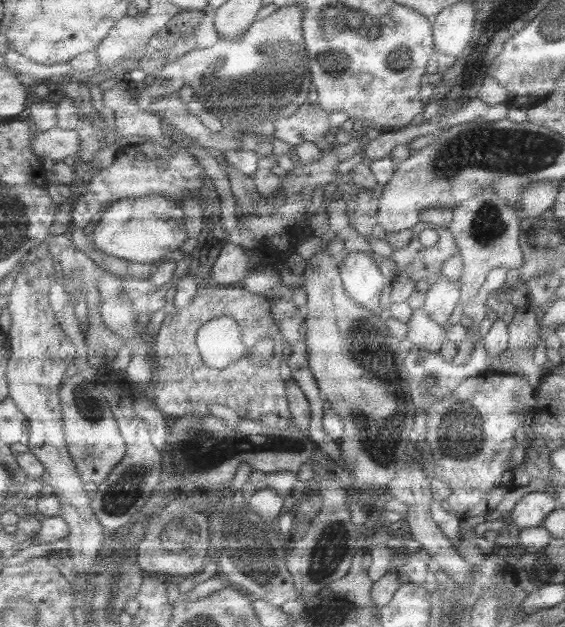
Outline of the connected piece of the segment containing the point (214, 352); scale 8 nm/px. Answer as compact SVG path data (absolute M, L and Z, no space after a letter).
M233 316L211 320L199 330L199 352L213 370L235 366L247 356L245 334Z

